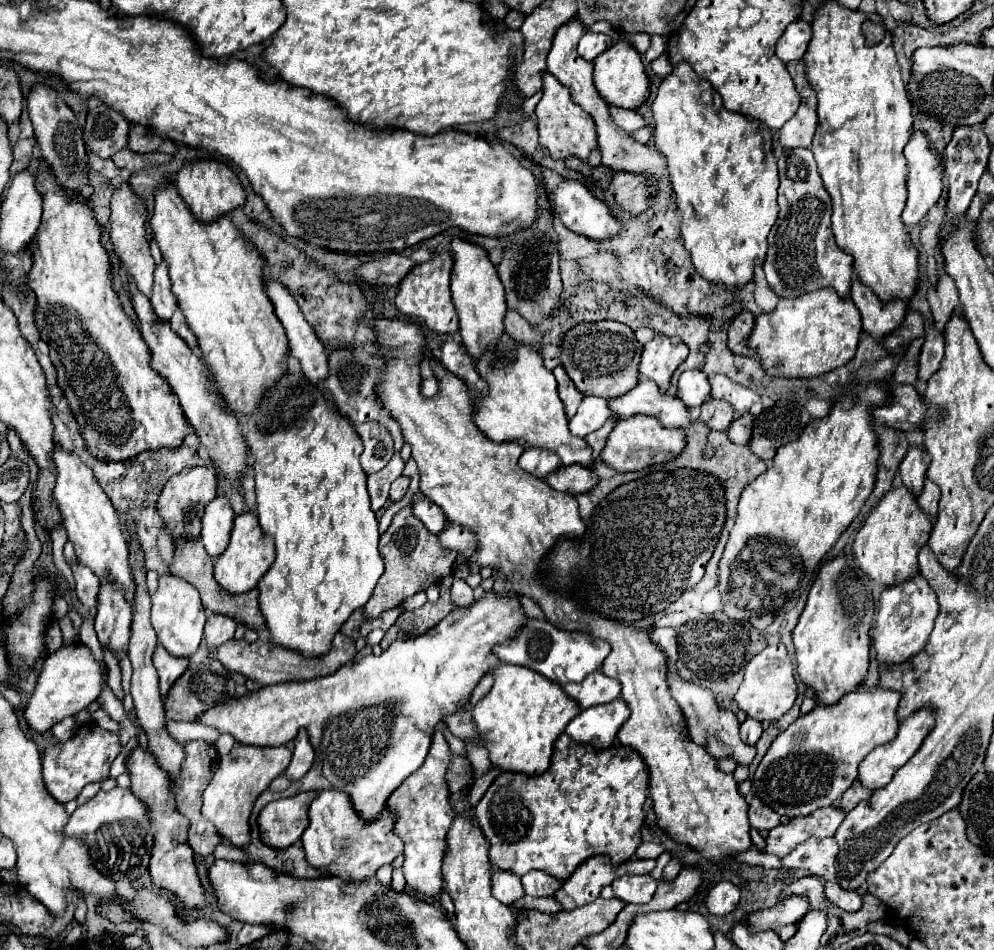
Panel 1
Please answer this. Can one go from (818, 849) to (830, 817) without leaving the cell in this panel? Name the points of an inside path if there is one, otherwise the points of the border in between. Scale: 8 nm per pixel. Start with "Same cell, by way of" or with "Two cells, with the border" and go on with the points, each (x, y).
Two cells, with the border (782, 859), (792, 852), (793, 849), (796, 849), (798, 844), (803, 844), (812, 836), (821, 839), (834, 837)

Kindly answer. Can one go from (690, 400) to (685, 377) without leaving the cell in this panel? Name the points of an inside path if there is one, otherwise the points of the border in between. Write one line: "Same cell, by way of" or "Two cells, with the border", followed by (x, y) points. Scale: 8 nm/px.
Same cell, by way of (690, 389)

